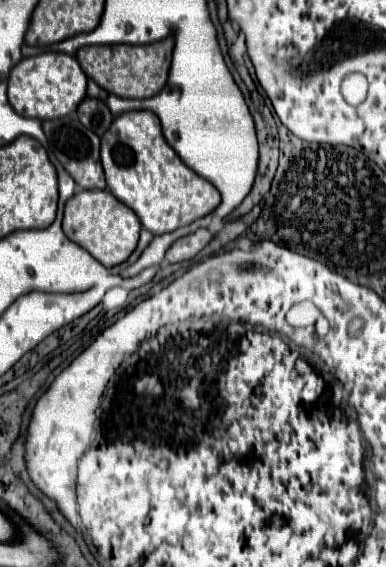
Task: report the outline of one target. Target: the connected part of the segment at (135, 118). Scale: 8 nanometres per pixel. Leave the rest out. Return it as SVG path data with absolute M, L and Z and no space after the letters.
M128 111L116 117L102 137L100 155L108 189L140 217L140 223L152 235L186 227L220 205L218 189L180 161L166 143L158 117L150 111Z

